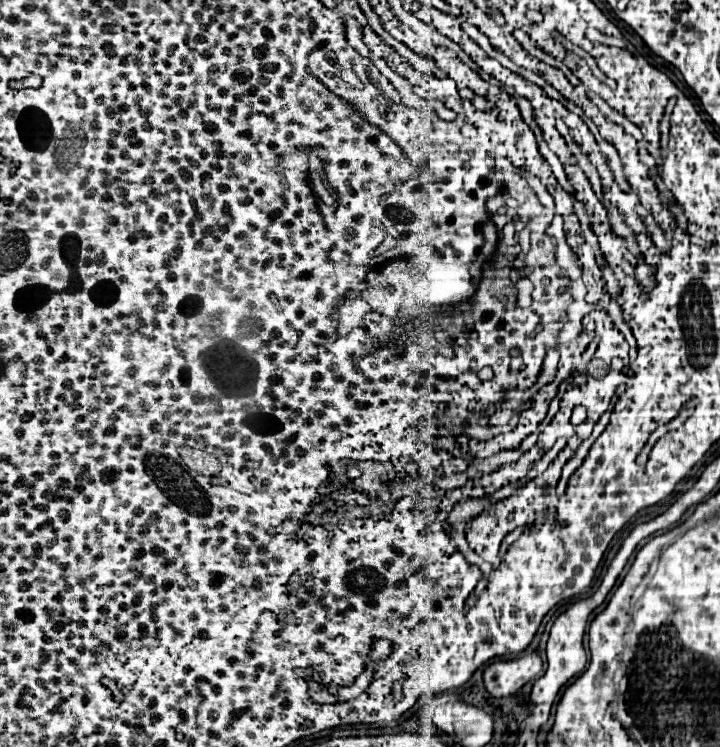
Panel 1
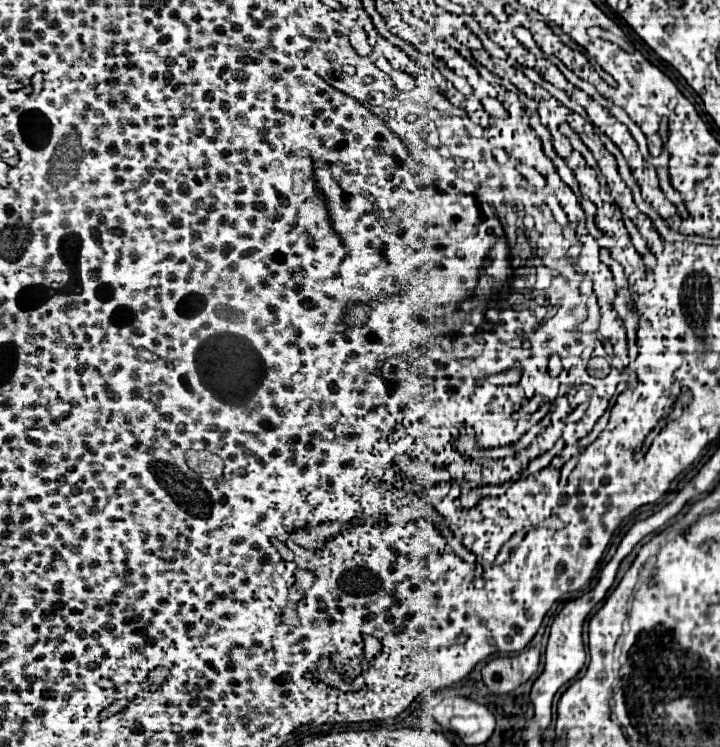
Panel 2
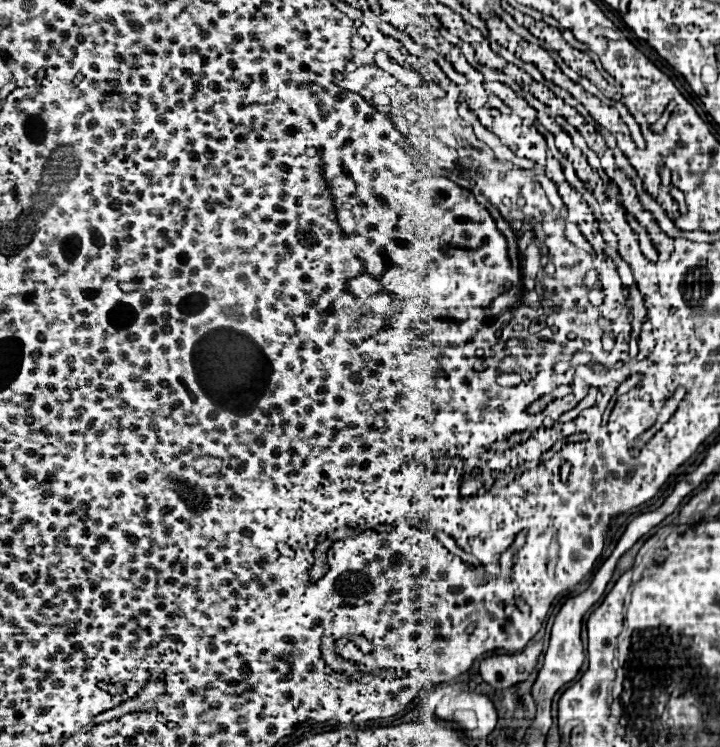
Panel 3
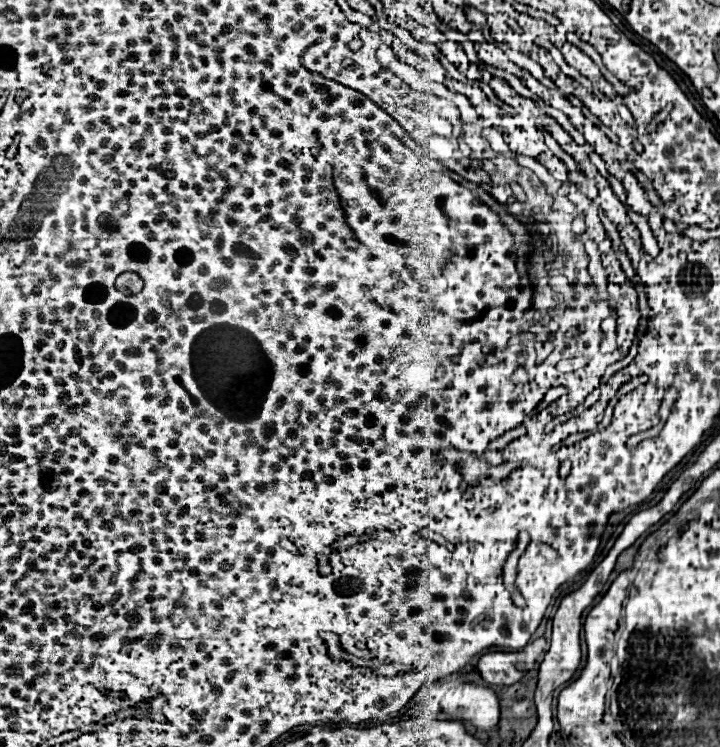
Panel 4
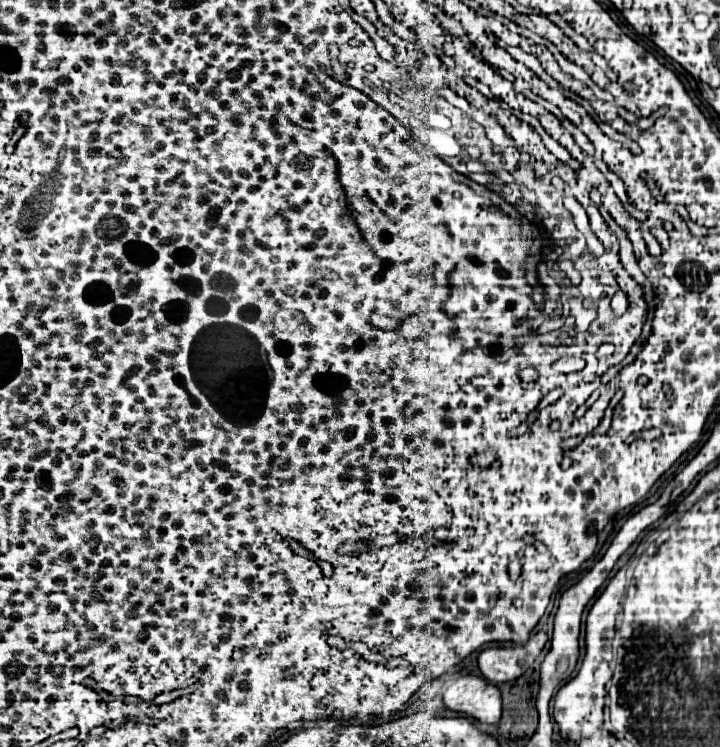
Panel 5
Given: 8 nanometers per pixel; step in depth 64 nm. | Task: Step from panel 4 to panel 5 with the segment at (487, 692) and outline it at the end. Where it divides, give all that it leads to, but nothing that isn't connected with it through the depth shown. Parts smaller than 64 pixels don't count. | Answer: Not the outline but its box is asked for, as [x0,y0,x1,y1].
[444,676,500,724]

